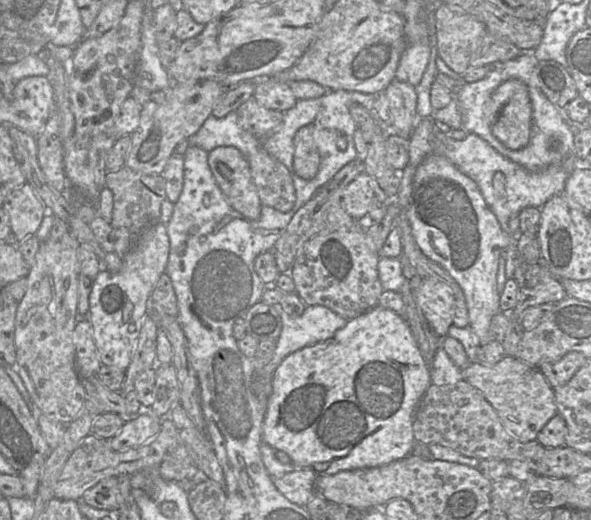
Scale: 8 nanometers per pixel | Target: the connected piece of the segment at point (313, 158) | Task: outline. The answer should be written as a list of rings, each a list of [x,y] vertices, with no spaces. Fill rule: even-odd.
[[[312,126],[301,127],[294,136],[293,169],[305,180],[313,179],[320,167],[320,155],[312,136]]]

